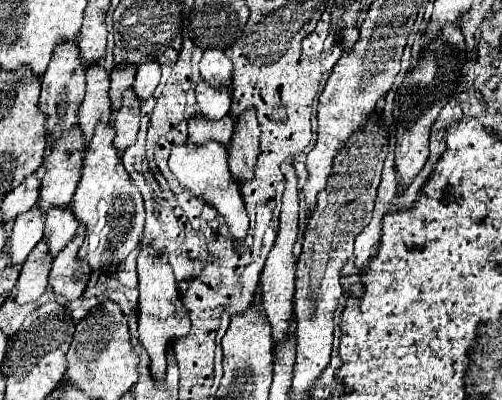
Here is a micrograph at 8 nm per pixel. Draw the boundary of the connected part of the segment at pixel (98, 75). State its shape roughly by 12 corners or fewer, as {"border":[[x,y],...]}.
{"border":[[102,63],[86,69],[78,123],[88,143],[96,123],[110,121],[110,75]]}

